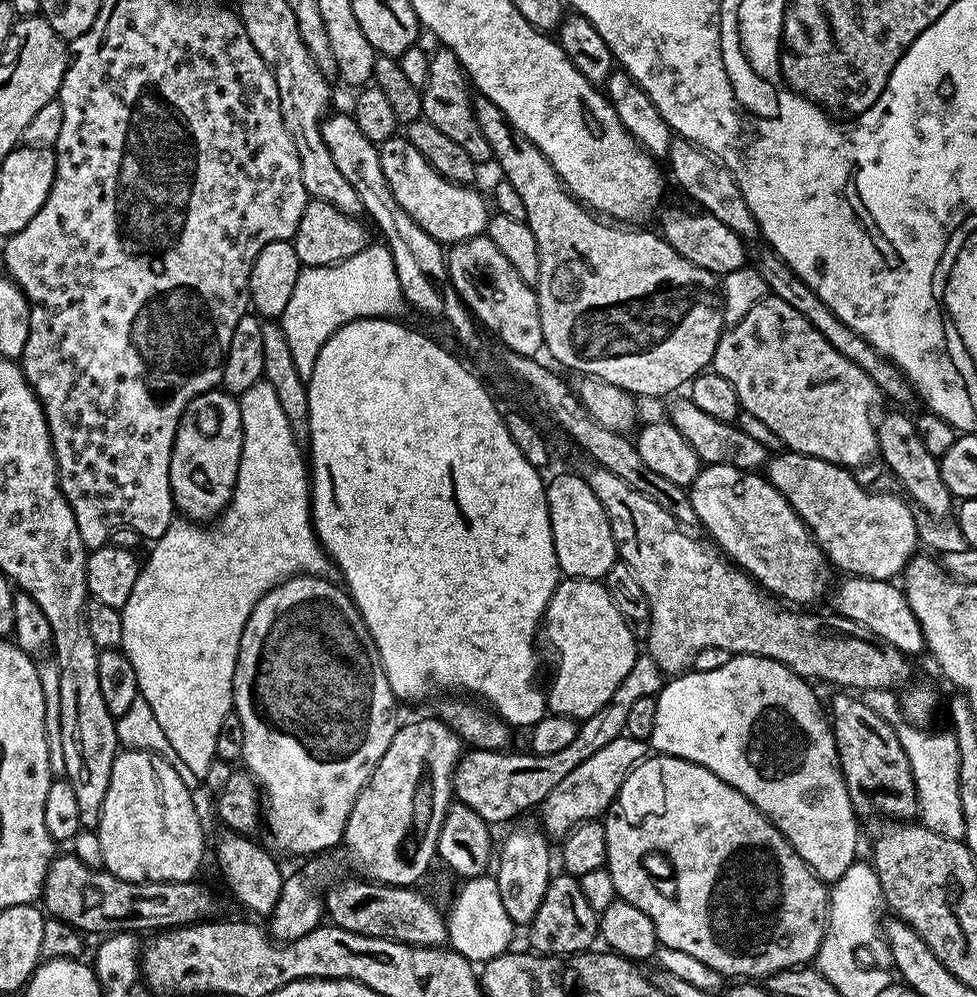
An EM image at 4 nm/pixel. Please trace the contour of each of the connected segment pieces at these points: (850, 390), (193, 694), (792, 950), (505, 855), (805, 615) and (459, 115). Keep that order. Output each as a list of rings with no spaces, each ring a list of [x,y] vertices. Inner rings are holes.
[[[771,294],[756,301],[749,312],[735,321],[720,335],[714,350],[711,371],[722,374],[738,390],[738,398],[743,411],[754,414],[754,418],[766,422],[770,430],[787,451],[803,456],[822,458],[831,464],[856,470],[859,464],[867,462],[878,452],[876,445],[876,424],[872,411],[882,400],[880,387],[868,377],[861,368],[854,366],[850,358],[838,354],[794,306],[782,302],[782,298]]]
[[[261,378],[250,390],[239,393],[240,417],[244,423],[244,445],[240,455],[240,469],[236,475],[236,488],[232,492],[232,501],[228,507],[220,513],[218,519],[211,526],[197,526],[187,518],[173,519],[172,527],[162,534],[152,545],[152,553],[148,556],[148,561],[143,561],[138,582],[134,582],[134,590],[130,590],[130,598],[126,598],[126,606],[120,609],[122,618],[122,642],[120,648],[124,657],[134,666],[136,675],[136,686],[138,695],[146,698],[150,702],[150,710],[154,710],[154,715],[158,717],[158,723],[162,725],[162,731],[166,733],[166,738],[170,746],[178,753],[178,758],[193,774],[198,774],[203,778],[210,769],[212,760],[216,759],[216,747],[218,746],[218,729],[222,726],[222,718],[233,711],[232,703],[232,679],[236,669],[236,659],[238,650],[242,642],[242,630],[254,610],[254,606],[264,597],[275,584],[281,584],[289,576],[297,575],[301,572],[310,576],[324,576],[327,568],[330,568],[330,557],[319,540],[316,538],[316,529],[312,526],[312,497],[310,495],[310,468],[306,463],[306,456],[300,453],[301,445],[297,443],[294,434],[291,432],[290,423],[287,422],[285,411],[282,410],[281,403],[274,392],[274,387],[265,378]]]
[[[649,755],[641,760],[629,772],[628,777],[621,782],[620,793],[616,795],[616,799],[608,808],[602,823],[606,830],[606,854],[608,855],[606,867],[610,878],[614,878],[616,895],[619,899],[638,906],[638,910],[642,910],[642,914],[647,914],[650,917],[650,922],[654,922],[654,930],[658,934],[663,947],[683,950],[685,954],[698,958],[698,962],[706,962],[706,966],[710,966],[724,978],[728,978],[728,976],[736,976],[732,978],[763,978],[774,974],[778,970],[799,968],[815,961],[816,955],[819,954],[820,943],[823,940],[824,928],[827,926],[830,892],[825,881],[820,880],[812,873],[807,862],[798,855],[794,850],[794,846],[790,846],[790,842],[784,835],[766,819],[763,812],[759,812],[737,788],[722,782],[722,778],[718,778],[718,774],[706,770],[706,766],[698,766],[694,762],[683,760],[677,756]],[[640,804],[642,804],[642,808],[648,806],[646,816],[642,814],[642,824],[640,824]],[[668,814],[672,814],[676,818],[676,822],[680,824],[680,830],[686,830],[684,832],[686,836],[680,838],[680,842],[684,842],[684,846],[676,844],[678,840],[674,840],[674,844],[672,844],[672,838],[668,842],[668,822],[666,822]],[[640,828],[642,828],[642,838],[646,838],[646,842],[644,842],[646,846],[662,848],[662,850],[658,850],[656,856],[640,856]],[[650,858],[660,858],[666,868],[656,868],[658,864],[654,864],[654,868],[648,868]]]
[[[539,827],[536,828],[514,829],[505,838],[504,845],[498,848],[498,863],[494,868],[498,894],[502,897],[502,906],[506,906],[506,914],[510,914],[516,926],[531,924],[534,914],[538,914],[538,906],[542,906],[548,881],[554,875],[554,856],[548,853],[549,837]]]
[[[581,459],[578,475],[594,490],[594,498],[602,502],[608,515],[610,530],[614,534],[617,557],[638,578],[646,602],[650,602],[648,635],[646,637],[647,655],[658,662],[658,666],[669,677],[679,676],[691,669],[695,656],[709,646],[722,646],[734,654],[765,656],[784,664],[809,682],[825,680],[828,684],[837,684],[840,690],[863,690],[865,688],[890,688],[900,690],[913,679],[909,657],[899,652],[894,646],[884,643],[858,622],[845,616],[829,614],[819,620],[812,610],[788,610],[779,612],[771,608],[762,595],[761,589],[741,569],[720,555],[713,547],[707,548],[700,540],[692,537],[691,531],[685,530],[669,512],[662,510],[638,494],[634,486],[626,486],[618,474],[610,474],[601,464]]]
[[[440,46],[437,49],[436,53],[433,51],[429,55],[430,74],[421,91],[423,119],[429,120],[437,130],[442,130],[442,134],[447,134],[456,145],[462,146],[462,150],[466,150],[466,154],[470,154],[470,158],[478,166],[491,165],[493,158],[490,142],[486,142],[486,137],[478,128],[478,118],[474,118],[474,92],[464,68],[449,48]]]

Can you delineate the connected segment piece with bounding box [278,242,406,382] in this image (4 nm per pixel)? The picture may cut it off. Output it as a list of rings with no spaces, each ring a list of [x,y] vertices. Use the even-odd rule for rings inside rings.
[[[372,242],[354,258],[337,264],[301,267],[298,282],[294,282],[294,294],[290,294],[290,302],[278,323],[286,336],[296,372],[306,382],[313,376],[322,346],[342,325],[355,320],[396,318],[403,308],[406,301],[390,250],[383,243]]]

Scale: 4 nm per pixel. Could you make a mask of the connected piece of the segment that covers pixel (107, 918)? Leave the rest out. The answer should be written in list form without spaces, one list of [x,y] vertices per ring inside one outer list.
[[[60,854],[48,867],[42,904],[49,917],[66,922],[81,934],[87,934],[87,932],[152,934],[157,930],[183,928],[197,922],[204,922],[213,915],[212,903],[215,902],[216,896],[206,885],[199,884],[198,881],[199,879],[193,878],[182,882],[126,882],[122,878],[110,874],[104,868],[86,866],[86,862],[82,862],[77,856]]]

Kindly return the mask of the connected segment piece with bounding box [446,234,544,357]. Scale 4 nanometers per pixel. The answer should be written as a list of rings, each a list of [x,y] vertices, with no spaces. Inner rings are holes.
[[[481,234],[468,240],[459,240],[447,249],[446,255],[454,290],[473,317],[485,329],[488,327],[505,344],[503,347],[507,351],[539,357],[544,348],[544,339],[535,287],[527,284],[518,270],[510,266],[502,250],[490,242],[488,235]]]

